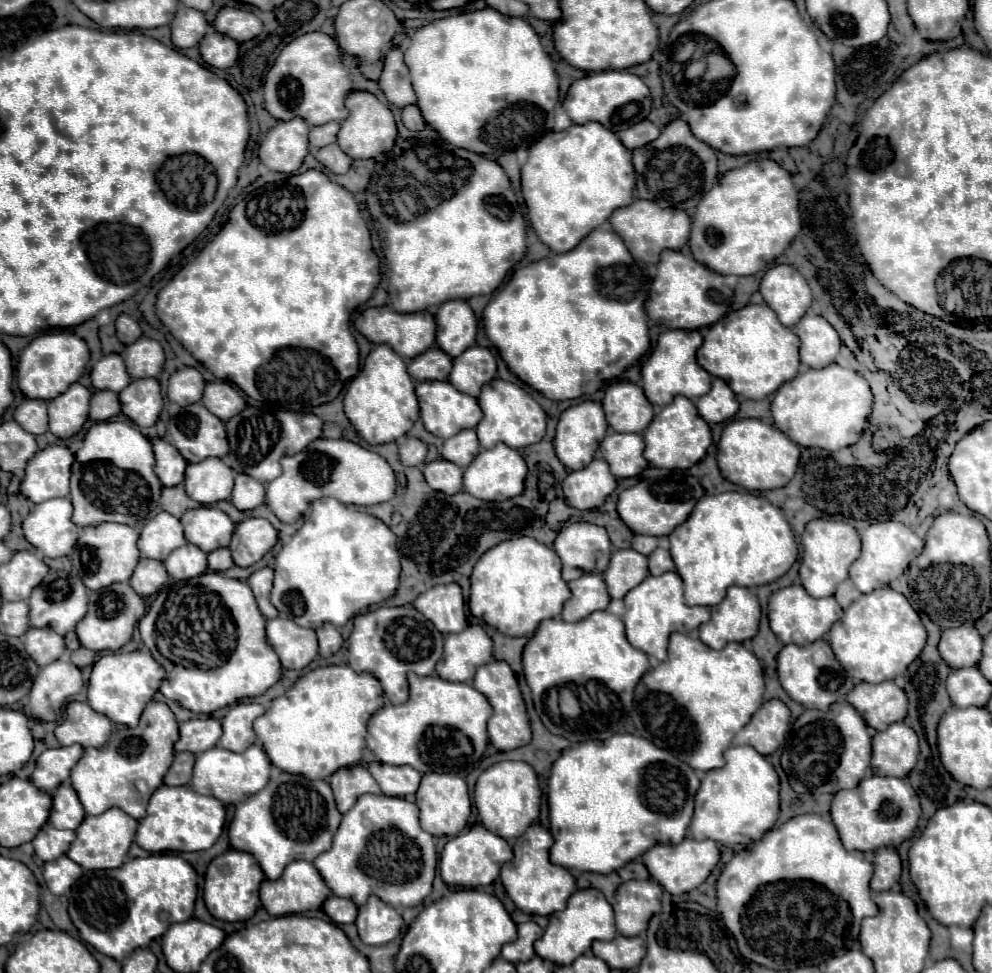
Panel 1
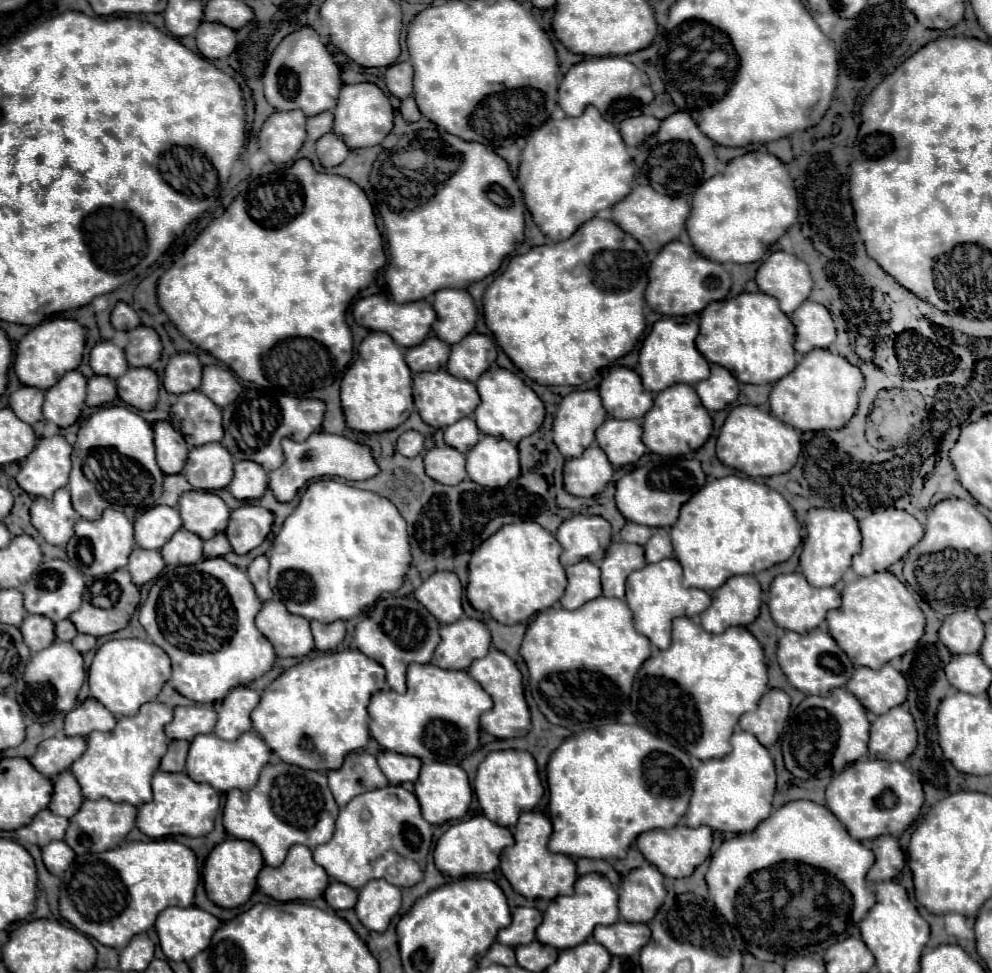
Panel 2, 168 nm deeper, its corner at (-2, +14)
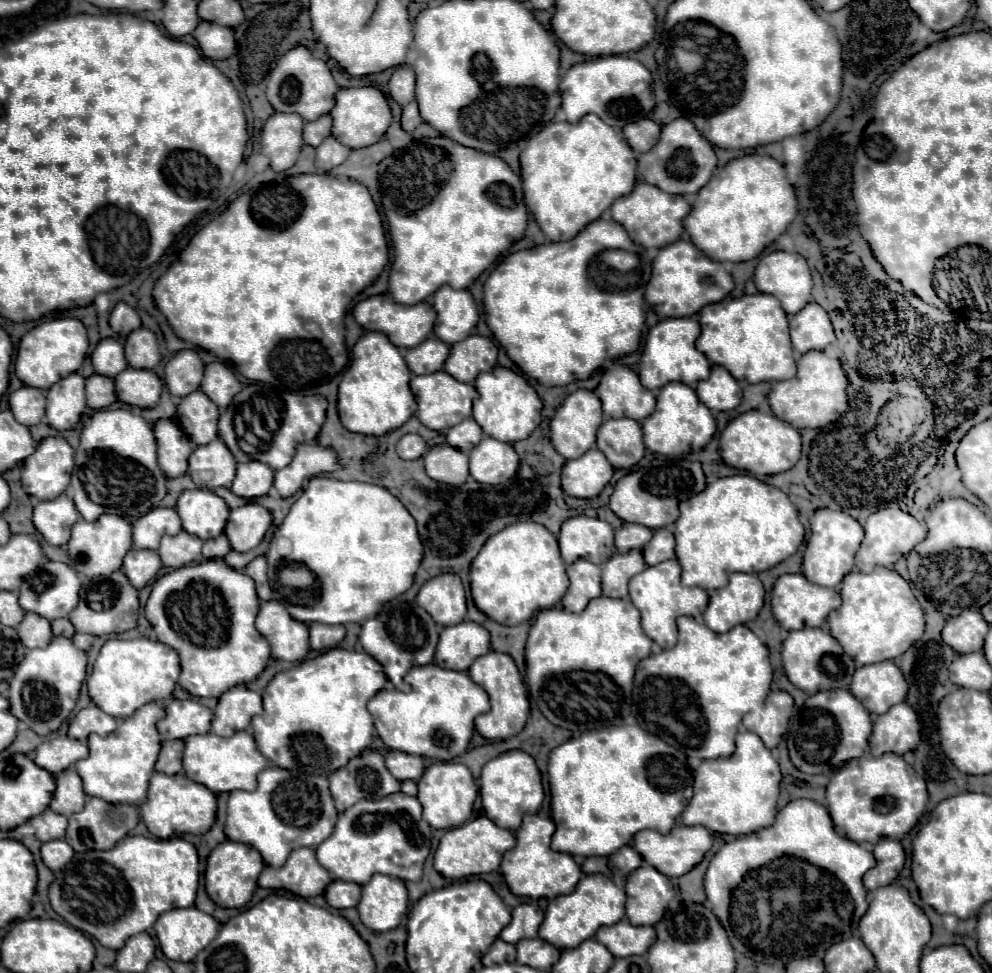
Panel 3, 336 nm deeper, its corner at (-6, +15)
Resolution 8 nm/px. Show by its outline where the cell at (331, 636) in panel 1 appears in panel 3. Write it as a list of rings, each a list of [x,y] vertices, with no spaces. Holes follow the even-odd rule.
[[[310,624],[310,646],[314,650],[328,650],[338,646],[346,636],[344,626],[328,626],[328,624]]]

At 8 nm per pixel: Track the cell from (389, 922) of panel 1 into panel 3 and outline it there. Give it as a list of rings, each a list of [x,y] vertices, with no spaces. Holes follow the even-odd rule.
[[[376,874],[368,884],[362,886],[362,900],[356,908],[360,912],[360,920],[370,930],[392,930],[400,924],[408,910],[406,886],[402,880]]]

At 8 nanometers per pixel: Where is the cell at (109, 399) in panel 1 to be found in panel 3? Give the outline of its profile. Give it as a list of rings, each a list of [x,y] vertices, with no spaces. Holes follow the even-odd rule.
[[[92,374],[90,378],[86,378],[86,400],[88,406],[94,410],[102,410],[116,402],[114,380],[100,374]]]

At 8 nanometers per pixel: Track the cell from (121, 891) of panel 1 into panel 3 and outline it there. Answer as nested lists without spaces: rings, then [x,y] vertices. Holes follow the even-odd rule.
[[[126,836],[108,852],[76,854],[60,874],[60,880],[50,886],[50,904],[70,926],[90,934],[106,948],[120,950],[130,936],[150,930],[162,912],[192,906],[196,900],[198,878],[198,852],[190,842],[182,838],[160,840],[146,836]]]

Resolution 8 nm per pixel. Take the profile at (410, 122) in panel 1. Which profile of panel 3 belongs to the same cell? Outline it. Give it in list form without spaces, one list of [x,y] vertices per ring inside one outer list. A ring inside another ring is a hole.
[[[416,102],[406,104],[406,106],[404,106],[404,112],[402,112],[402,128],[404,128],[406,132],[410,132],[410,130],[418,128],[420,124],[422,124],[422,116],[420,116],[420,112],[418,112],[418,104],[416,104]]]

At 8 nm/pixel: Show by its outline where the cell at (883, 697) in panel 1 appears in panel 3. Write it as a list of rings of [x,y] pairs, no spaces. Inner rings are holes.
[[[886,660],[860,666],[854,672],[850,692],[864,704],[868,712],[884,714],[894,704],[904,702],[904,696],[908,694],[908,682],[896,664]]]

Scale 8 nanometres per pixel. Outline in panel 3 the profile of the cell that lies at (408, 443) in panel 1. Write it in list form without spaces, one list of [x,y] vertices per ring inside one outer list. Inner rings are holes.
[[[404,434],[398,444],[396,444],[396,450],[398,450],[398,456],[404,458],[404,460],[414,460],[414,458],[420,458],[424,456],[424,452],[428,450],[426,448],[426,442],[422,436],[418,434]]]

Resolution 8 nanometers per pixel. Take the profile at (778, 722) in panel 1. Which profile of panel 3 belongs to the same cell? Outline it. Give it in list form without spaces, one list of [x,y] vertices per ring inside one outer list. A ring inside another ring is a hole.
[[[778,690],[768,694],[760,710],[748,712],[742,724],[746,730],[756,732],[766,748],[774,748],[788,730],[790,716],[792,716],[792,696],[788,692]]]

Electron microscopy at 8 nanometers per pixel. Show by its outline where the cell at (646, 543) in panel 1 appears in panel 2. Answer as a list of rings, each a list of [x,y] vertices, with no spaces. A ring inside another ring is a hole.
[[[626,523],[620,531],[620,541],[624,541],[624,543],[644,545],[648,541],[648,537],[652,537],[652,529],[646,525],[638,525],[638,523]]]

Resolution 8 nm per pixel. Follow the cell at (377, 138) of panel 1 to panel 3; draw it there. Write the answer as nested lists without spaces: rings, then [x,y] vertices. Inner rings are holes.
[[[374,86],[362,88],[340,88],[336,92],[336,106],[332,108],[332,136],[348,148],[366,148],[376,144],[392,124],[392,110],[386,96]]]

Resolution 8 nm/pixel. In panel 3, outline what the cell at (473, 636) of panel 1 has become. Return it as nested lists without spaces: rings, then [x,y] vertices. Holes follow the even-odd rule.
[[[470,620],[446,626],[440,632],[434,662],[448,670],[468,670],[470,664],[490,652],[490,632]]]

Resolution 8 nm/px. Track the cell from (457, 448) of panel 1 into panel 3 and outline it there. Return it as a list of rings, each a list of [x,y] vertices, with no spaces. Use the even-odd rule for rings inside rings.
[[[466,418],[448,430],[446,440],[450,446],[460,448],[460,452],[468,454],[482,440],[482,428],[476,424],[476,420]]]

